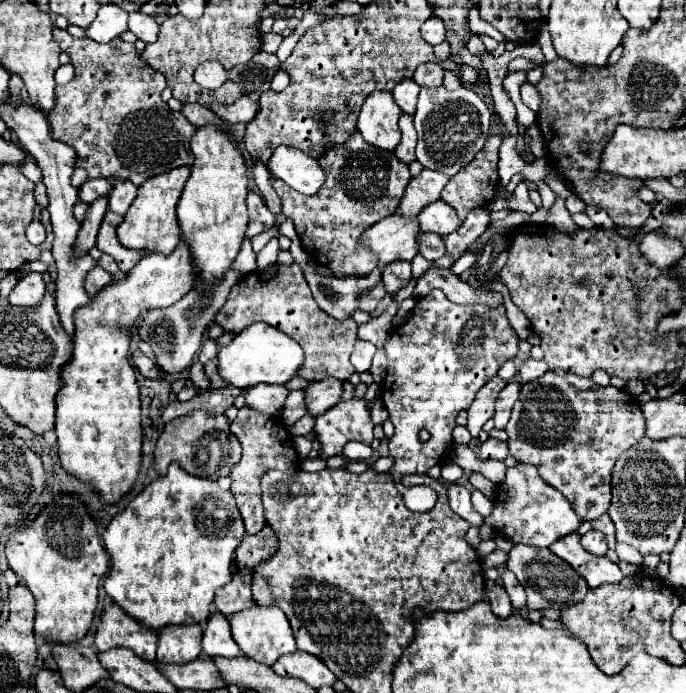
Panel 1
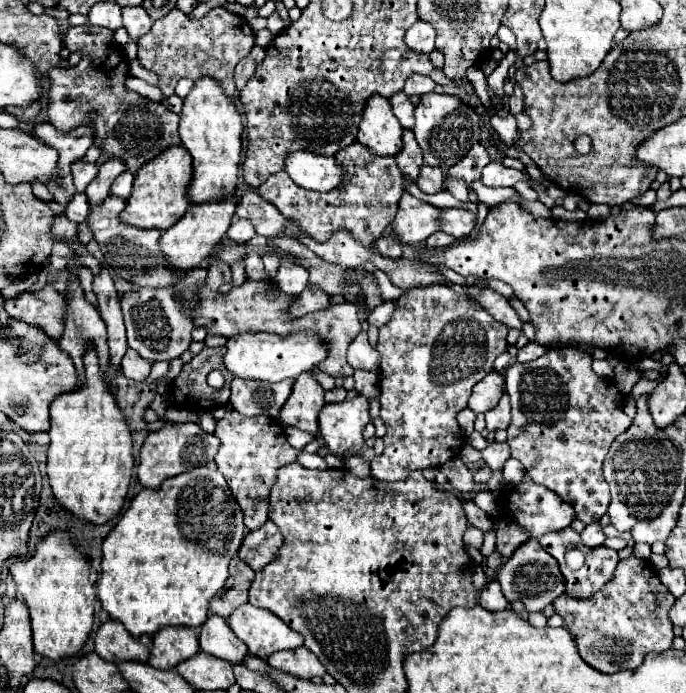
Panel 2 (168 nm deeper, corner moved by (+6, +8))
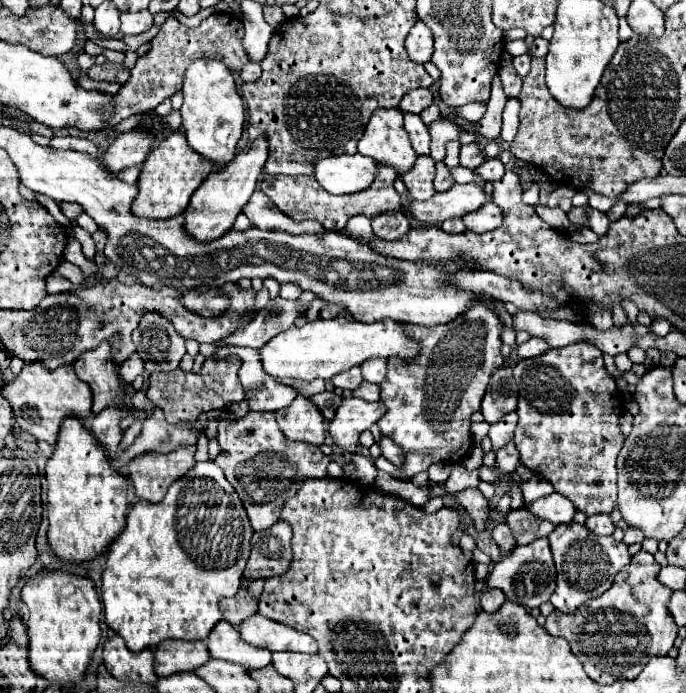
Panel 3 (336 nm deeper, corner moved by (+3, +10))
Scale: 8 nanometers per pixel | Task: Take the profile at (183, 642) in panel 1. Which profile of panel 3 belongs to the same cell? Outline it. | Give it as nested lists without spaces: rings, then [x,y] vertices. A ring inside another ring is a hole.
[[[165,640],[155,648],[155,674],[171,676],[175,672],[191,672],[209,660],[203,640]]]

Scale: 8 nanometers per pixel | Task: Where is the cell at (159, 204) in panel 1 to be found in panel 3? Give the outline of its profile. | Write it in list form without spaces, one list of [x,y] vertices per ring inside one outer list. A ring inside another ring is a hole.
[[[173,132],[165,140],[161,140],[161,144],[157,144],[157,148],[153,148],[147,160],[143,162],[137,182],[139,194],[131,206],[131,212],[139,218],[157,218],[157,220],[181,216],[189,206],[189,198],[193,196],[193,192],[203,184],[203,180],[211,172],[213,164],[209,164],[209,160],[201,160],[201,156],[197,156],[197,152],[193,152],[189,144],[185,144],[185,136]]]

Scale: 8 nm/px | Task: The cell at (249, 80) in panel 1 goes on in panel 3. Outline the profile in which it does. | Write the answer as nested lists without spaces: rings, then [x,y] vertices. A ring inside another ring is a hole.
[[[247,62],[239,74],[243,82],[255,82],[261,76],[261,66],[257,62]]]

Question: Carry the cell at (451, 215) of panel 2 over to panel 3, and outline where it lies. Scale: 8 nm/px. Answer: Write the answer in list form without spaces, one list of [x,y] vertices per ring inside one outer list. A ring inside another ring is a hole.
[[[493,202],[483,204],[479,210],[469,212],[469,214],[463,216],[463,222],[465,222],[467,230],[477,232],[477,234],[499,228],[501,220],[503,220],[503,212],[501,212],[501,208],[497,208]]]

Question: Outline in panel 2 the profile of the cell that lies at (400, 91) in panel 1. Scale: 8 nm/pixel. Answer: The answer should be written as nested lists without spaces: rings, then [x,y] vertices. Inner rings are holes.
[[[398,92],[390,98],[392,110],[396,114],[396,118],[400,120],[400,124],[406,130],[414,130],[414,104],[410,102],[410,98],[404,92]]]

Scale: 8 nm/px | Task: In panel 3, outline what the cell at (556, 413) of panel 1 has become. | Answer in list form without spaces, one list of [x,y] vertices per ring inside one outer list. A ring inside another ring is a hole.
[[[577,342],[577,344],[569,344],[569,348],[551,348],[547,350],[545,354],[537,356],[537,358],[529,358],[529,360],[521,360],[519,364],[513,366],[513,378],[521,384],[521,390],[519,390],[519,400],[517,400],[517,414],[519,414],[519,422],[517,422],[517,430],[515,430],[515,446],[521,454],[521,464],[525,468],[529,468],[531,472],[535,472],[537,476],[541,476],[543,480],[547,480],[549,484],[553,484],[555,492],[567,496],[575,508],[579,512],[583,512],[585,516],[595,516],[595,514],[611,514],[611,510],[615,508],[617,504],[617,468],[615,468],[615,460],[617,460],[617,454],[621,450],[621,444],[625,440],[625,436],[621,434],[619,430],[619,418],[623,414],[623,396],[621,392],[617,390],[617,384],[613,380],[613,376],[609,376],[609,372],[605,370],[605,364],[603,364],[603,356],[601,356],[601,350],[589,342]]]

